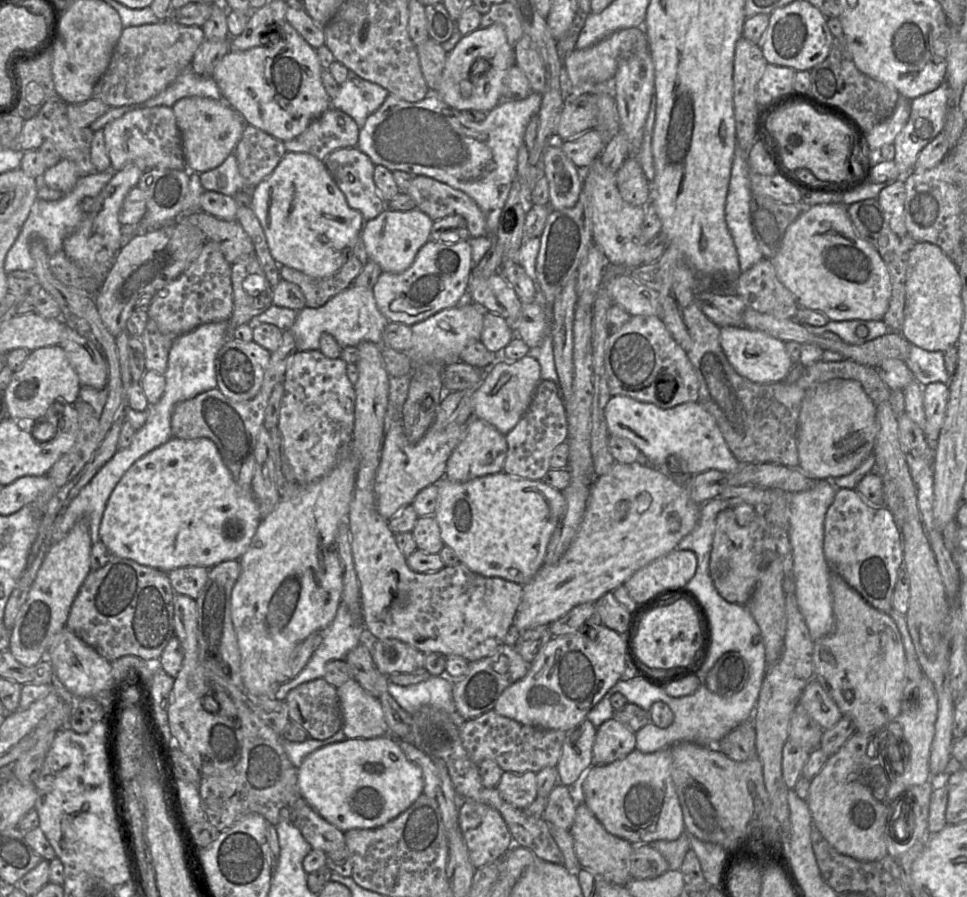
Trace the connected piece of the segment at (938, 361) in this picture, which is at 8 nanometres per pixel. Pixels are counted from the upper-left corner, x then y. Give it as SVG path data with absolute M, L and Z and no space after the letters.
M911 344L905 364L921 386L933 382L948 384L951 379L945 369L943 352L940 351L926 351Z

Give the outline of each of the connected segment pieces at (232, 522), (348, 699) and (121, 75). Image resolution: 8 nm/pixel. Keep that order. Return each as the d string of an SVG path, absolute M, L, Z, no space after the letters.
M172 437L163 445L153 449L134 462L122 476L106 504L99 527L99 539L105 544L113 556L130 559L140 565L152 567L166 573L175 568L187 566L211 568L226 560L239 561L240 557L249 548L261 520L262 515L252 490L242 488L234 481L230 471L223 463L219 451L213 441L208 438L184 440Z
M350 678L336 687L342 716L342 731L347 739L376 738L389 734L380 700Z
M170 19L124 28L112 52L109 66L95 84L91 98L109 107L119 107L155 97L191 66L195 52L204 40L201 27L182 25Z

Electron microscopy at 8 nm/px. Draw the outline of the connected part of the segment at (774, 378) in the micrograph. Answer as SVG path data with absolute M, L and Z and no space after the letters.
M722 327L720 344L735 371L755 383L771 384L783 381L795 366L786 351L785 342L765 332L745 327Z

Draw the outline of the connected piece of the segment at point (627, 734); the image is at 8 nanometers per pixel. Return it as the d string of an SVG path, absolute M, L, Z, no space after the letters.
M614 718L597 728L593 764L606 765L624 758L636 748L636 732Z

